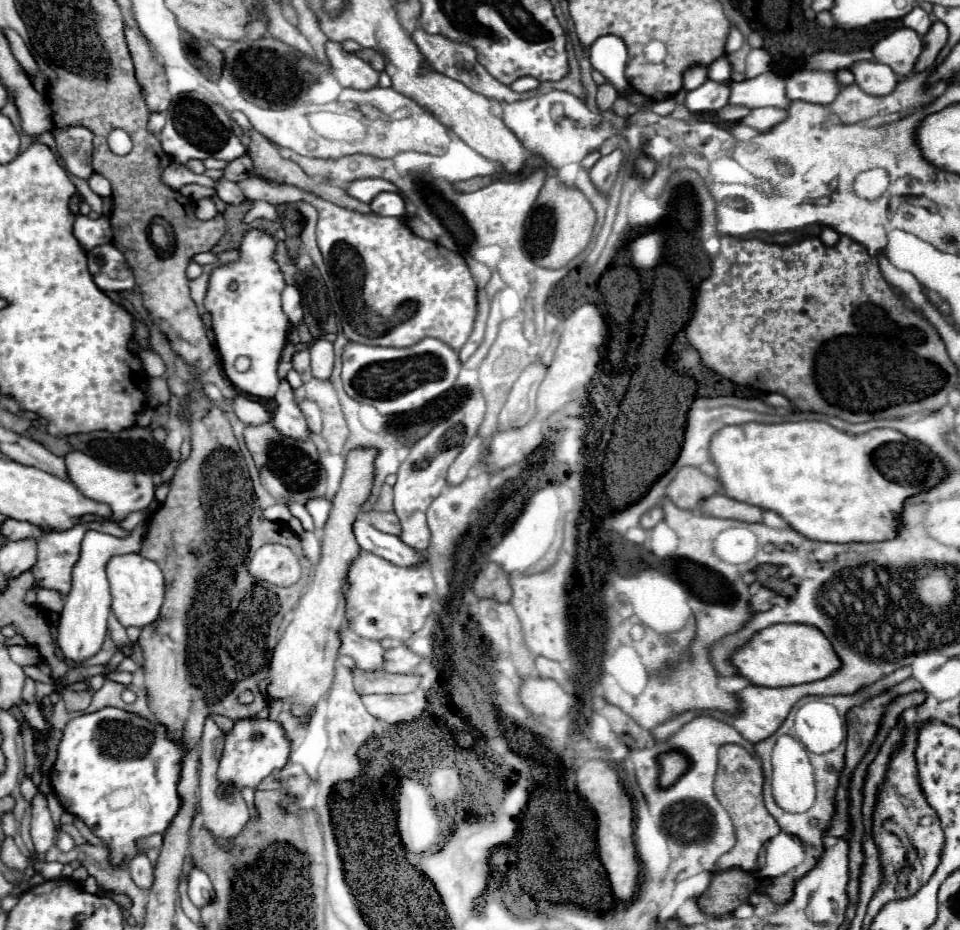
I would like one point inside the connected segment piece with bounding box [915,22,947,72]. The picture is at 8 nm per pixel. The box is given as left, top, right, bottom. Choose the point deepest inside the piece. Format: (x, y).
(936, 38)

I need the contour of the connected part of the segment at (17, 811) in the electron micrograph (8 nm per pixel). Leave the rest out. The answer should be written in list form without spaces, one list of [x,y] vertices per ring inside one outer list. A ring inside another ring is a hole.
[[[20,791],[12,793],[12,797],[15,799],[14,815],[17,816],[17,820],[22,820],[26,809],[31,805],[30,801],[24,799]]]

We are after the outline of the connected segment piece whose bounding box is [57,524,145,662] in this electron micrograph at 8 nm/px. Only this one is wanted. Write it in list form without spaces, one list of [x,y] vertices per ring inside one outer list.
[[[137,526],[127,538],[117,538],[111,534],[103,534],[97,530],[87,530],[81,542],[79,560],[73,566],[71,576],[71,590],[65,600],[65,608],[59,618],[59,648],[63,650],[65,658],[71,662],[83,662],[97,654],[103,646],[105,634],[107,634],[107,616],[111,608],[111,594],[107,588],[107,576],[105,576],[105,564],[117,556],[117,554],[129,554],[139,552],[141,542],[145,538],[145,526]]]

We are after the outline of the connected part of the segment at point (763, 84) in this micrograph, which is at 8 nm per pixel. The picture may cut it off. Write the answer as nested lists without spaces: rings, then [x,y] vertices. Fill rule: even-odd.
[[[765,72],[759,74],[753,80],[745,82],[729,82],[729,78],[719,78],[721,82],[727,82],[731,88],[731,104],[747,106],[749,110],[753,108],[765,108],[765,106],[775,106],[775,108],[789,108],[791,100],[785,92],[785,78],[775,74],[775,72]]]

